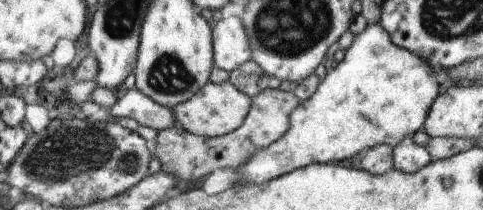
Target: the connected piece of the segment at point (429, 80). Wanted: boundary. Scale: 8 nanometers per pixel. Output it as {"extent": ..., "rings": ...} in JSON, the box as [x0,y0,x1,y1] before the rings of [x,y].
{"extent":[239,20,441,184],"rings":[[[380,20],[367,25],[355,35],[343,59],[326,73],[315,92],[291,112],[287,132],[279,140],[253,153],[246,163],[242,163],[239,167],[239,170],[243,170],[241,182],[255,182],[255,184],[269,182],[271,178],[277,178],[285,172],[291,172],[295,168],[313,162],[323,164],[323,162],[347,160],[353,154],[364,152],[375,145],[387,145],[393,148],[423,127],[429,107],[441,92],[440,84],[435,80],[434,74],[435,72],[422,61],[421,57],[395,46],[386,31],[381,28]]]}

